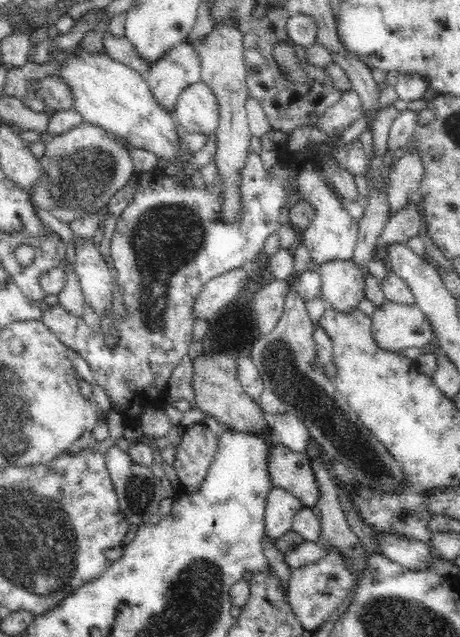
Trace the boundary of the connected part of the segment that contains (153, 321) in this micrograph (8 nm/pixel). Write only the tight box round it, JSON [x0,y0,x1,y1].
[40,151,288,427]

